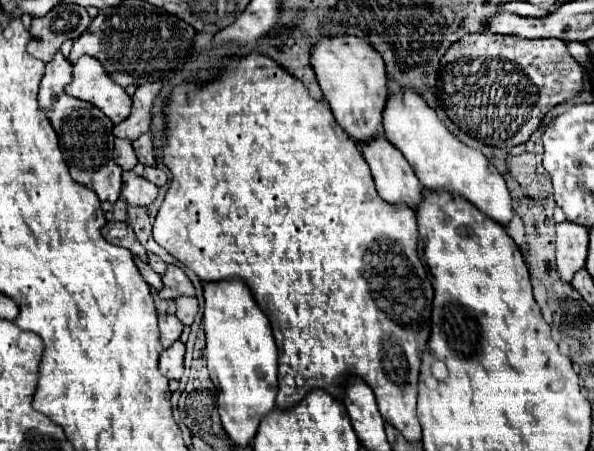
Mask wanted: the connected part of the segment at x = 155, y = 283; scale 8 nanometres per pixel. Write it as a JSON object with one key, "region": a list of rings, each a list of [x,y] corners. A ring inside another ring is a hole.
{"region":[[[135,256],[135,266],[139,268],[139,272],[141,272],[143,280],[145,280],[153,290],[161,290],[161,286],[163,286],[161,276],[159,276],[159,274],[155,274],[155,272],[149,268],[149,264],[147,264],[147,262],[143,262],[143,260],[139,260],[139,258]]]}

